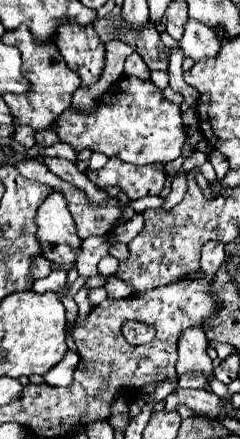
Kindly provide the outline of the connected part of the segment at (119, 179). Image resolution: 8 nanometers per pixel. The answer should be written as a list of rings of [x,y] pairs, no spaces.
[[[116,156],[106,162],[100,170],[88,170],[88,178],[94,184],[106,184],[120,188],[130,200],[138,200],[144,196],[158,196],[166,182],[168,172],[164,164],[148,164],[148,166],[132,166]]]

